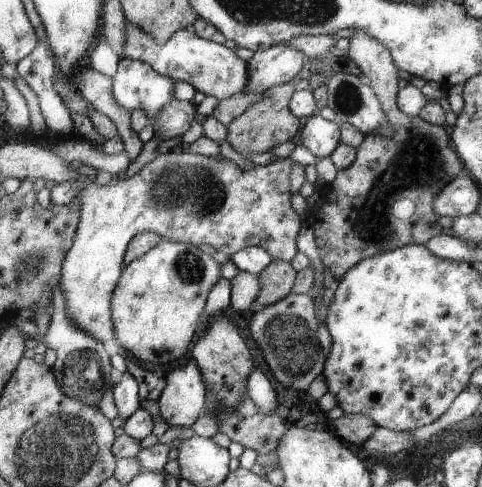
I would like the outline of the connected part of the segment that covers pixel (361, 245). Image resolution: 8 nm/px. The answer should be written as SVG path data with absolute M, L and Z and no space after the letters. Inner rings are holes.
M355 29L350 38L350 45L349 49L347 49L347 53L347 57L349 57L351 61L359 67L359 70L362 72L363 79L366 80L367 84L373 89L373 92L381 103L383 111L387 113L387 121L389 121L389 125L391 125L391 137L385 137L385 135L379 135L379 133L369 133L367 137L364 137L363 143L361 143L361 145L359 145L356 149L356 159L354 163L350 167L347 167L347 169L338 171L337 177L333 179L333 182L325 191L323 203L321 203L319 209L315 209L315 211L313 211L315 225L311 225L311 227L313 227L313 232L315 233L315 243L317 243L319 258L324 266L324 271L331 272L337 282L341 281L341 279L343 279L343 277L346 276L351 269L355 268L355 265L358 265L361 261L364 261L367 258L374 257L376 254L392 251L393 249L398 249L399 247L403 247L403 245L421 244L426 246L427 241L429 241L431 237L442 234L441 231L443 231L443 228L439 225L440 216L433 211L433 199L439 195L439 191L441 191L447 183L451 183L455 177L458 177L461 173L464 173L463 163L459 161L459 155L455 153L455 149L451 147L451 139L449 139L449 135L447 135L447 131L445 131L443 126L431 125L431 123L425 122L418 116L411 117L399 110L396 99L398 90L400 89L400 78L398 69L391 58L391 53L389 52L389 49L387 49L387 45L383 45L381 41L376 41L373 39L367 31L363 31L363 29ZM401 199L407 199L407 201L415 207L415 213L411 213L411 215L409 215L409 217L405 217L405 219L399 219L391 212L393 211L393 205L395 205L397 201L401 201Z

